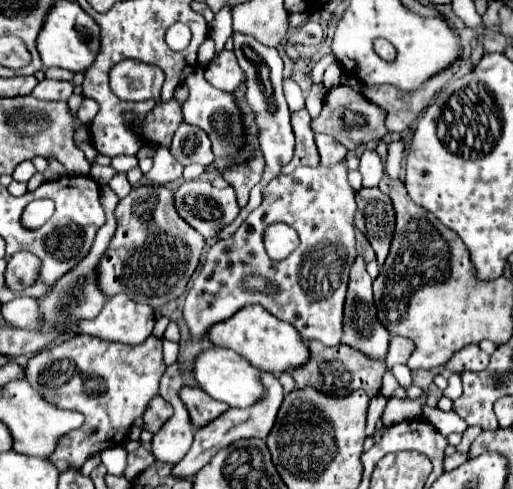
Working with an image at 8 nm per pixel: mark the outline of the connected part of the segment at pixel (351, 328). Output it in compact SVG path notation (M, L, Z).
M357 257L353 267L351 267L351 279L349 279L349 289L347 289L347 299L345 299L345 335L341 343L363 351L365 355L373 359L383 359L389 347L389 331L377 323L377 313L375 313L375 303L373 303L373 291L371 291L373 279L365 271L365 261L363 257Z

